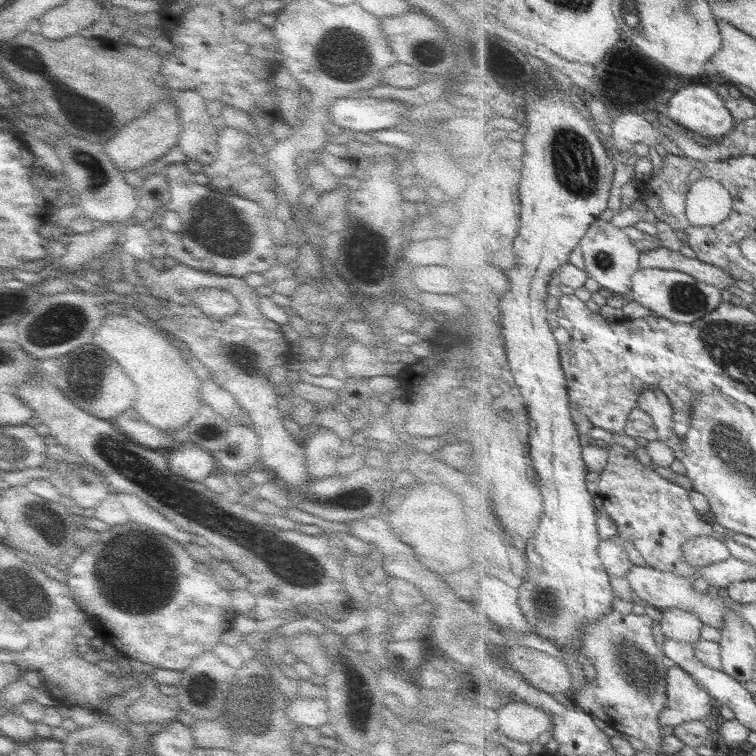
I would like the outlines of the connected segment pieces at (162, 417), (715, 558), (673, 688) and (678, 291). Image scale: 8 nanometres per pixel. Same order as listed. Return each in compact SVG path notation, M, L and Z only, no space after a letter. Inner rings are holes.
M109 311L104 324L96 330L92 343L122 364L124 372L134 380L138 388L138 400L134 408L148 425L152 424L164 432L176 432L178 428L189 424L201 410L201 380L196 376L196 371L192 370L187 357L163 334L125 314Z
M710 535L688 540L683 545L683 551L684 560L696 568L722 561L733 561L732 554L723 540Z
M680 666L668 670L668 708L660 714L666 726L677 727L685 722L715 722L717 705L712 703L711 692Z
M642 268L633 278L633 298L641 305L674 322L693 323L718 310L723 304L722 289L700 282L692 274L680 270Z

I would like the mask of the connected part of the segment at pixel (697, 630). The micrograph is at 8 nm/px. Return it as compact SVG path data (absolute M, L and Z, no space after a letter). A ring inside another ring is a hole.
M668 609L664 612L662 632L668 639L685 643L697 643L702 640L704 622L700 616L682 609Z

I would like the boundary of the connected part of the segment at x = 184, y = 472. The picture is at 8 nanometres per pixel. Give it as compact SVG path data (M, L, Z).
M186 442L169 458L170 471L193 482L204 482L210 474L220 472L213 453L207 448Z

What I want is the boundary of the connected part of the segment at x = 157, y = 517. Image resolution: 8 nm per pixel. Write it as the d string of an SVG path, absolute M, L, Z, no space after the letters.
M116 491L116 495L120 497L120 501L122 501L126 512L129 514L129 521L144 524L152 531L160 532L168 536L168 538L180 542L180 544L194 542L194 534L183 530L181 526L178 526L173 520L166 518L160 511L150 506L148 502L142 500L137 494Z

